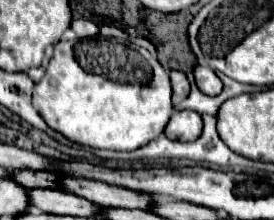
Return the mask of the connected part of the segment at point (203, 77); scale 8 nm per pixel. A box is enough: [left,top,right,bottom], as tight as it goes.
[195,66,223,96]

